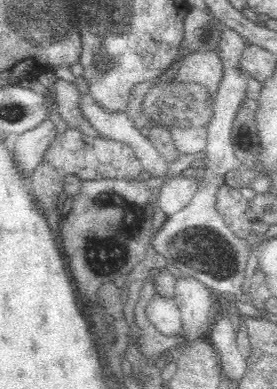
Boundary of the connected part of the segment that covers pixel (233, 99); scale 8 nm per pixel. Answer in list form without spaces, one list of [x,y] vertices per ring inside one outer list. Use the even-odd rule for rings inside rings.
[[[229,27],[223,29],[221,41],[219,41],[219,49],[221,49],[219,57],[223,61],[223,79],[221,79],[217,95],[213,97],[215,99],[213,117],[209,121],[209,139],[207,139],[207,149],[203,153],[209,165],[201,173],[203,183],[199,185],[199,191],[191,199],[191,203],[185,209],[177,211],[175,215],[167,217],[163,227],[159,231],[153,231],[153,239],[151,239],[153,249],[157,251],[157,255],[165,257],[167,265],[173,265],[183,275],[201,281],[203,285],[207,285],[207,289],[213,289],[217,293],[231,293],[243,299],[245,303],[249,301],[249,295],[243,295],[243,283],[247,283],[245,281],[247,267],[249,267],[249,259],[253,253],[251,253],[247,239],[237,237],[225,223],[223,215],[217,211],[217,197],[219,197],[219,187],[225,183],[225,175],[229,171],[243,169],[243,165],[235,157],[233,129],[235,129],[241,103],[245,101],[247,95],[253,93],[249,85],[249,77],[239,65],[247,45],[249,43],[239,33],[235,33]]]

